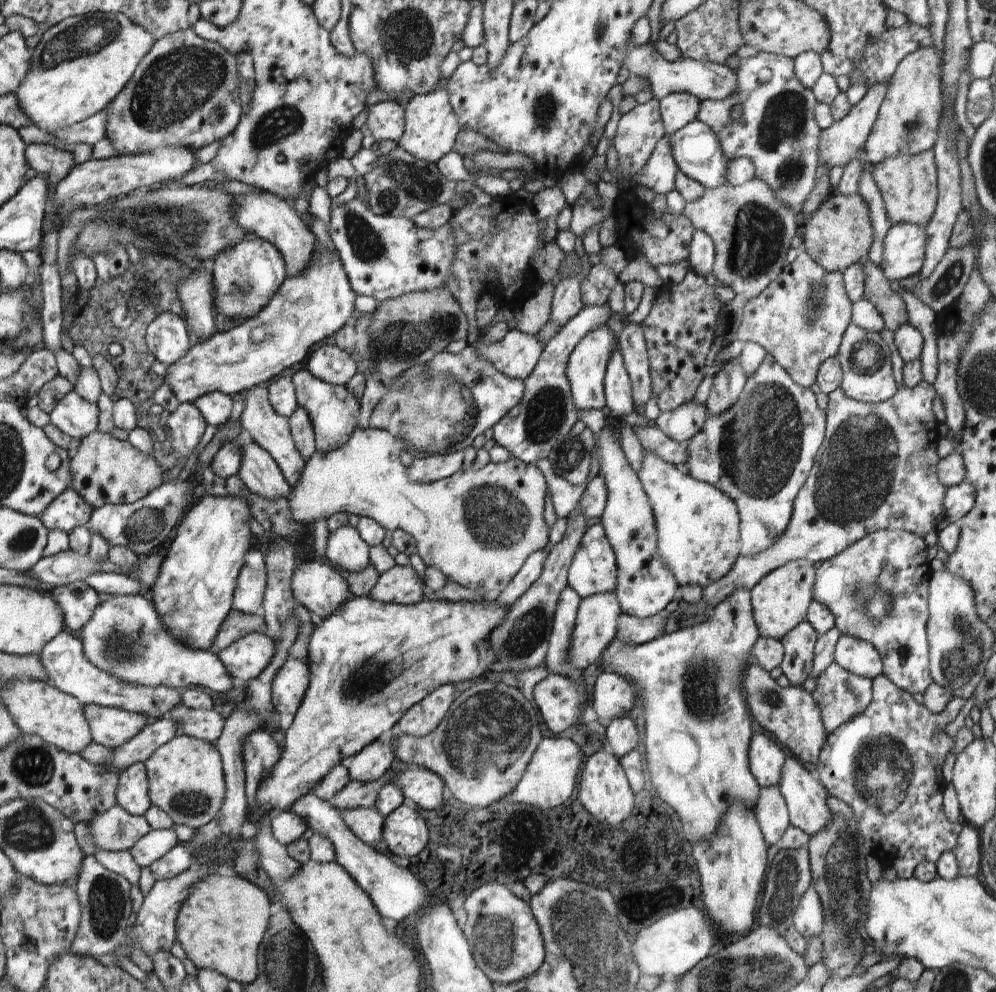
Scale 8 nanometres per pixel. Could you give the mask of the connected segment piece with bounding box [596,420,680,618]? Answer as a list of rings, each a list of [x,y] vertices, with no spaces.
[[[609,420],[596,438],[599,474],[605,478],[607,488],[607,501],[601,516],[601,525],[615,552],[618,567],[615,595],[622,613],[646,618],[664,613],[664,608],[670,601],[678,597],[680,586],[659,557],[654,511],[639,476],[628,464],[623,448],[614,437],[616,431],[618,423]]]

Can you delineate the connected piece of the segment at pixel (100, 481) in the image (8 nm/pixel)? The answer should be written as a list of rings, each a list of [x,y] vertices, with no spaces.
[[[99,430],[80,440],[74,456],[71,456],[71,472],[74,474],[71,488],[93,509],[106,503],[121,505],[136,502],[158,488],[164,480],[164,473],[152,455],[140,452],[127,440],[118,440]]]

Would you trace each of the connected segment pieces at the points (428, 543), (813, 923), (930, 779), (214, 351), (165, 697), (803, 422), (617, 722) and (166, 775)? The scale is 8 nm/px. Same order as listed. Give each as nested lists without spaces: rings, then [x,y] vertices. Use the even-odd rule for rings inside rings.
[[[356,427],[353,433],[350,435],[348,442],[344,446],[338,447],[337,449],[329,450],[328,452],[316,451],[303,467],[303,476],[300,482],[291,487],[290,495],[287,497],[289,501],[289,508],[291,512],[289,516],[292,517],[297,523],[300,523],[303,527],[306,527],[310,523],[314,523],[315,520],[324,519],[326,520],[329,516],[336,513],[354,513],[356,516],[368,517],[375,520],[384,530],[390,530],[394,532],[396,529],[403,530],[414,537],[417,554],[422,558],[422,562],[427,567],[434,567],[440,569],[448,581],[458,582],[460,586],[464,588],[472,588],[474,592],[478,594],[486,594],[490,590],[496,590],[496,592],[502,592],[515,574],[522,568],[524,561],[534,551],[539,551],[545,548],[549,539],[549,529],[544,521],[544,504],[546,504],[546,492],[548,490],[545,476],[543,472],[536,465],[529,465],[516,457],[510,457],[505,461],[499,463],[488,463],[484,468],[480,470],[460,470],[456,471],[454,475],[440,479],[439,481],[429,483],[417,483],[412,481],[407,475],[407,468],[402,465],[400,461],[400,451],[404,449],[402,442],[398,437],[391,435],[387,429],[362,429]]]
[[[810,884],[799,900],[793,923],[796,930],[804,938],[812,935],[819,936],[822,930],[824,924],[822,903],[812,884]]]
[[[878,675],[875,679],[872,679],[872,698],[867,709],[858,716],[852,717],[848,722],[842,723],[838,728],[835,728],[835,732],[829,734],[826,737],[826,742],[821,748],[818,762],[816,765],[816,771],[818,771],[818,781],[820,781],[830,797],[837,798],[846,802],[850,808],[852,808],[853,819],[858,823],[860,834],[863,836],[863,840],[868,844],[872,854],[880,860],[883,869],[894,868],[896,870],[898,879],[909,879],[914,877],[914,869],[922,861],[930,861],[935,863],[943,854],[954,850],[956,846],[960,831],[963,827],[963,821],[957,823],[950,823],[944,810],[942,809],[942,793],[944,792],[946,782],[942,776],[943,764],[946,755],[953,751],[955,740],[949,737],[944,732],[947,724],[950,724],[958,716],[958,712],[966,701],[960,697],[950,699],[948,704],[945,704],[944,710],[939,713],[930,712],[924,705],[918,703],[909,692],[900,690],[891,680],[888,680],[887,676]]]
[[[321,244],[320,256],[317,256],[315,263],[293,278],[288,276],[286,282],[279,288],[278,294],[258,314],[242,320],[230,330],[218,332],[212,338],[192,345],[182,359],[167,366],[164,383],[170,386],[170,390],[180,403],[193,403],[203,395],[216,391],[231,397],[234,394],[244,394],[262,382],[268,382],[270,378],[278,376],[282,370],[305,362],[304,358],[314,344],[342,330],[352,310],[354,310],[354,289],[351,287],[342,260],[336,251],[330,252]]]
[[[62,631],[56,635],[39,656],[42,658],[44,668],[47,669],[50,683],[63,693],[75,696],[84,706],[95,704],[106,708],[124,709],[129,713],[146,715],[155,720],[169,715],[174,708],[182,704],[180,695],[173,688],[164,685],[151,687],[125,683],[117,680],[111,673],[99,669],[87,659],[83,651],[83,641],[74,638],[68,632]]]
[[[767,354],[756,372],[747,378],[736,402],[721,415],[708,417],[702,430],[687,441],[687,457],[682,469],[694,480],[719,488],[735,502],[740,519],[740,555],[751,557],[769,549],[787,529],[793,502],[824,442],[826,419],[812,390],[796,384],[774,357]]]
[[[620,715],[606,723],[605,744],[618,760],[636,749],[638,740],[640,738],[634,723],[634,715]]]
[[[177,734],[174,739],[169,740],[162,747],[158,748],[143,762],[147,768],[147,777],[150,781],[150,797],[154,807],[163,810],[174,821],[174,825],[186,825],[196,830],[212,819],[218,817],[218,812],[223,806],[224,775],[222,772],[222,756],[219,750],[212,746],[211,742],[197,739],[188,735]]]

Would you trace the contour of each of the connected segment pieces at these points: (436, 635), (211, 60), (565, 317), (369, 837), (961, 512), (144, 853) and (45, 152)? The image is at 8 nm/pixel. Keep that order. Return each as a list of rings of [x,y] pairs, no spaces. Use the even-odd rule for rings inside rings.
[[[370,596],[355,597],[353,600],[347,600],[342,607],[334,611],[329,617],[318,622],[317,627],[311,634],[308,649],[308,664],[311,669],[310,686],[307,688],[306,698],[303,704],[295,714],[293,723],[285,731],[285,745],[282,759],[274,766],[272,774],[264,780],[264,784],[258,790],[258,804],[255,810],[256,817],[262,817],[269,814],[270,811],[288,811],[296,802],[311,790],[334,768],[341,764],[345,758],[358,755],[364,747],[370,746],[376,740],[390,735],[395,731],[397,722],[404,716],[404,713],[417,702],[426,698],[437,688],[446,683],[464,682],[472,680],[478,676],[484,675],[491,664],[497,660],[497,656],[489,638],[495,628],[498,628],[506,618],[509,607],[499,605],[492,601],[470,602],[470,601],[447,601],[446,599],[425,598],[418,604],[401,605],[396,603],[383,603],[372,599]]]
[[[194,29],[160,37],[155,39],[154,46],[136,67],[131,80],[107,107],[105,135],[120,155],[149,153],[160,147],[175,146],[197,151],[231,135],[242,121],[242,106],[238,99],[239,83],[236,54],[232,54],[220,43],[198,36]]]
[[[581,276],[562,277],[555,284],[549,321],[562,326],[574,318],[582,309]]]
[[[376,807],[340,809],[346,826],[368,846],[375,847],[383,839],[385,820]]]
[[[963,480],[956,486],[948,487],[943,498],[945,519],[949,523],[960,522],[971,511],[974,501],[975,490],[968,481]]]
[[[174,828],[151,829],[128,852],[132,855],[134,862],[144,868],[168,854],[179,843]]]
[[[44,143],[27,146],[28,164],[39,174],[62,180],[76,166],[72,153]]]

